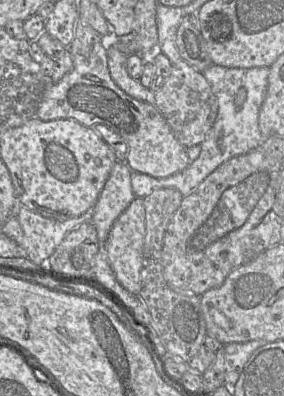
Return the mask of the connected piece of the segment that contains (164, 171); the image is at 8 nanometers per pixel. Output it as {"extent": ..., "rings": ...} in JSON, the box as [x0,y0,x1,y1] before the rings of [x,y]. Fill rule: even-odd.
{"extent":[36,16,191,178],"rings":[[[79,16],[74,38],[67,47],[73,68],[57,83],[47,83],[36,117],[42,121],[71,119],[86,127],[106,126],[127,143],[125,164],[131,172],[166,178],[182,171],[191,163],[187,149],[175,138],[157,107],[130,97],[111,78],[107,49],[115,43],[118,43],[118,37],[101,36]]]}

